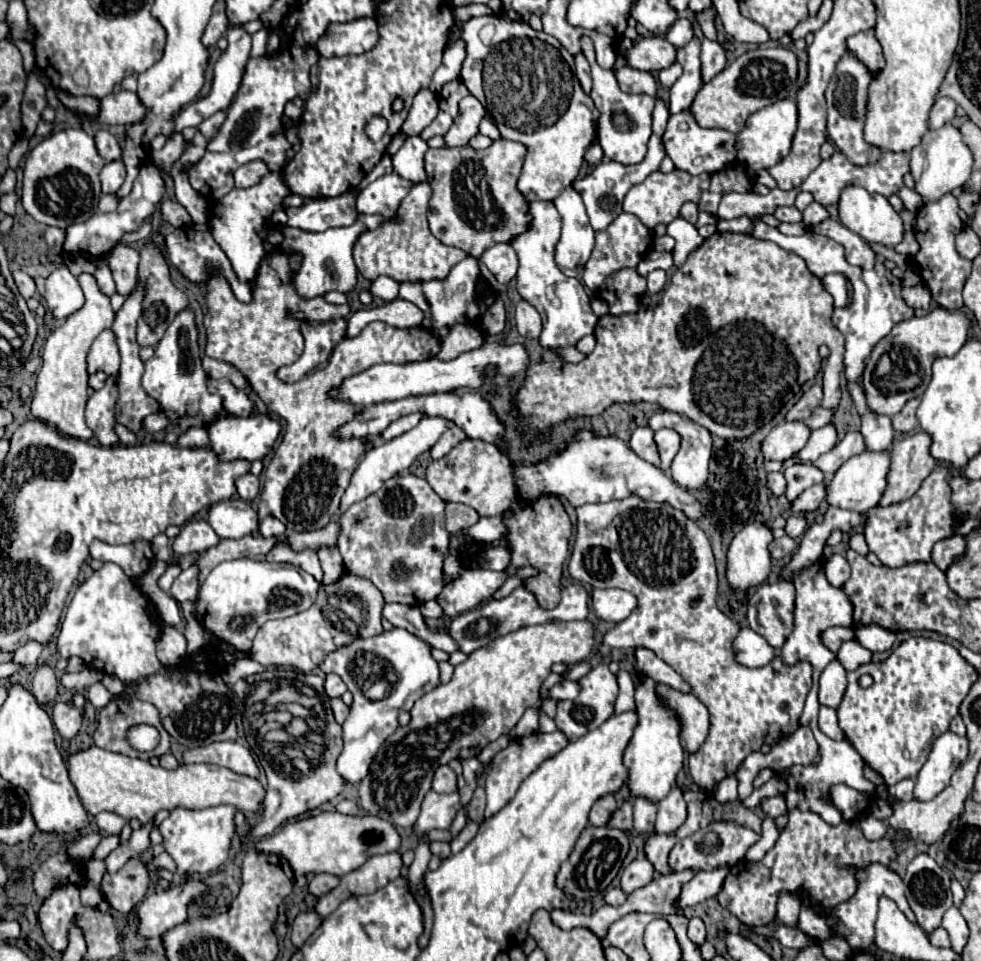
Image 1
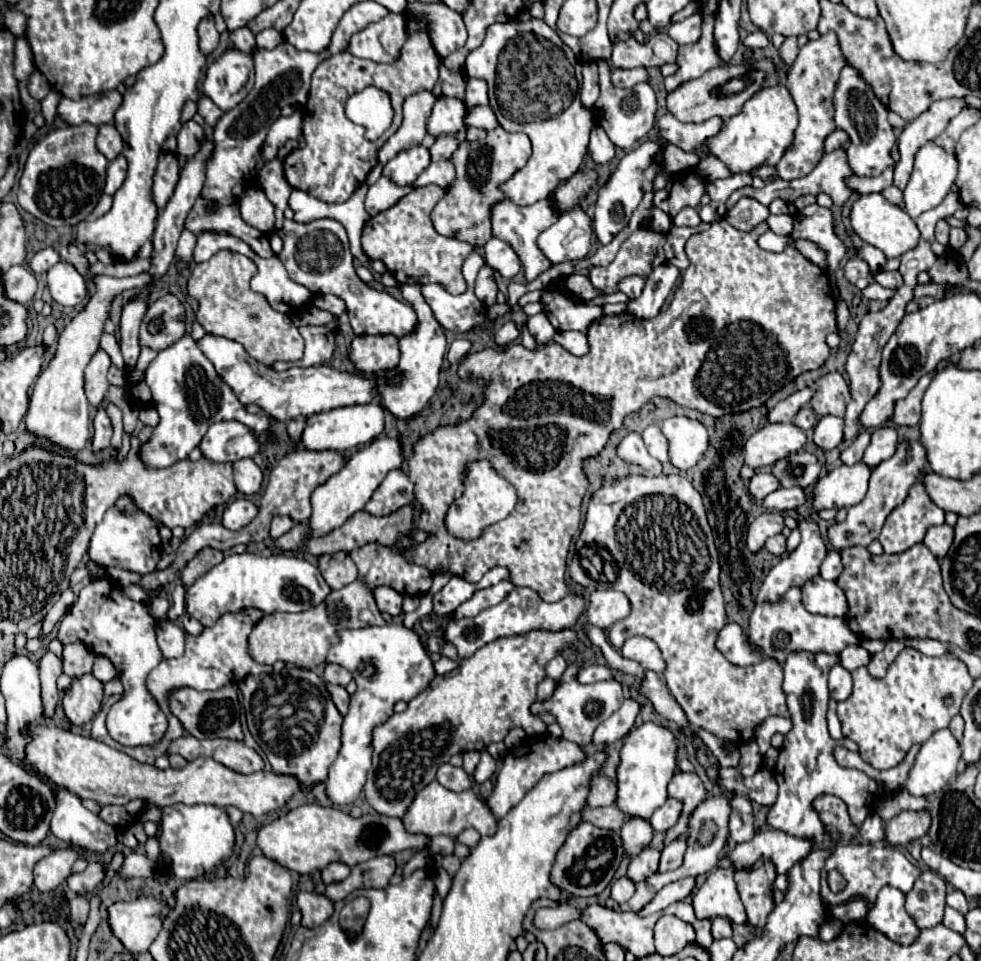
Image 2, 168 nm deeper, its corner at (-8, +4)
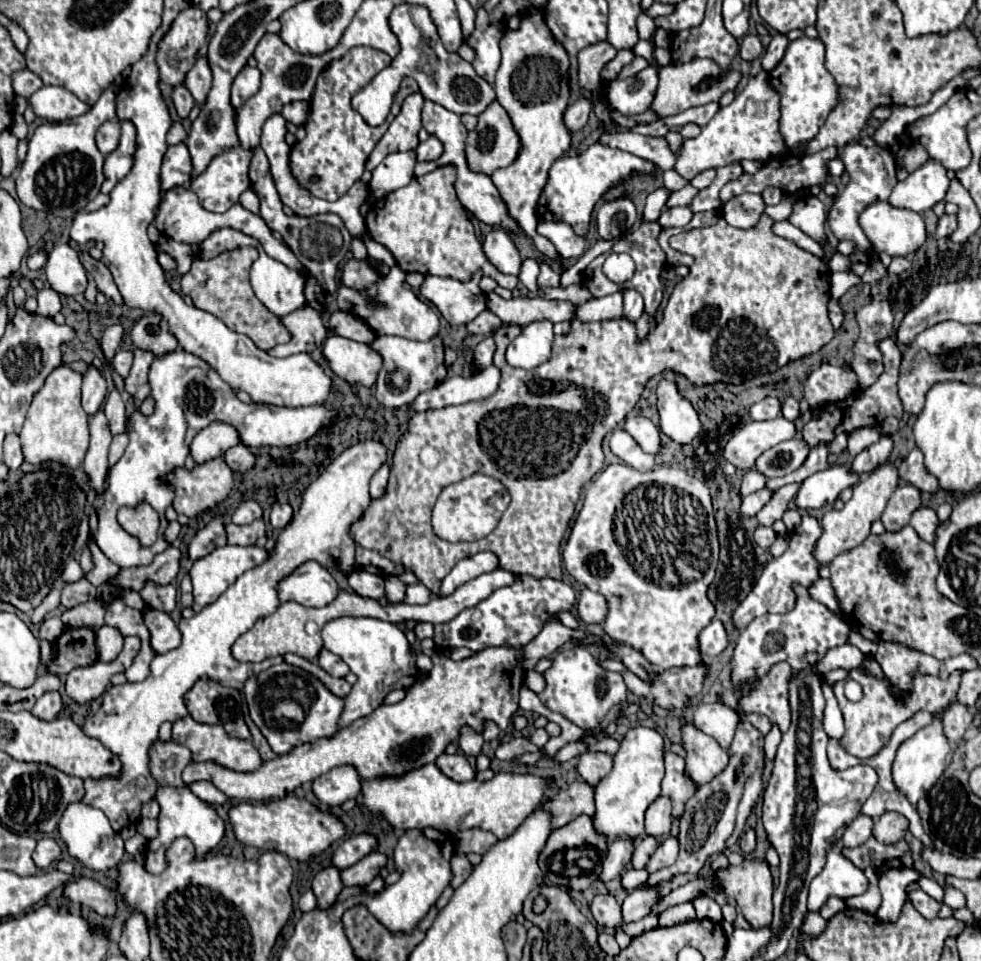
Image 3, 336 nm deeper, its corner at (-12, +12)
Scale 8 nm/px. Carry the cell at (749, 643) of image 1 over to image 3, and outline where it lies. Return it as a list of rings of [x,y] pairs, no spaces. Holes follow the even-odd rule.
[[[713,619],[701,633],[699,633],[699,651],[705,659],[715,657],[727,647],[727,631],[721,621]]]

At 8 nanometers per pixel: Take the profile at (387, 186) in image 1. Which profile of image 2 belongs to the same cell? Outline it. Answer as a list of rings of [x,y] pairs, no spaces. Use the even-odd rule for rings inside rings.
[[[383,175],[377,183],[373,183],[369,187],[369,193],[365,199],[365,209],[373,217],[381,211],[387,211],[387,207],[393,207],[403,195],[409,195],[411,191],[413,191],[411,185],[399,187],[393,179],[387,179],[387,175]]]

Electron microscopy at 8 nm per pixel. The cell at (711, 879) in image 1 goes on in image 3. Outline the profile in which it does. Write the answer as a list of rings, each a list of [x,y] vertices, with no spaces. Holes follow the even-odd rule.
[[[635,889],[635,891],[631,891],[621,905],[623,923],[643,919],[649,913],[649,907],[655,903],[655,899],[657,899],[655,889]]]

